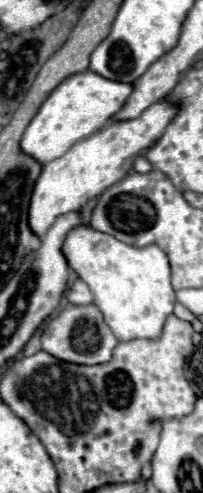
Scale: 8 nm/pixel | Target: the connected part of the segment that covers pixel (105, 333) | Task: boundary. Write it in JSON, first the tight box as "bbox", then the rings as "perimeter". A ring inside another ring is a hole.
{"bbox":[41,304,119,366],"perimeter":[[[87,304],[87,306],[67,306],[57,318],[53,318],[41,336],[41,344],[45,352],[49,352],[59,360],[91,366],[109,362],[119,340],[107,328],[99,308],[95,304]]]}

